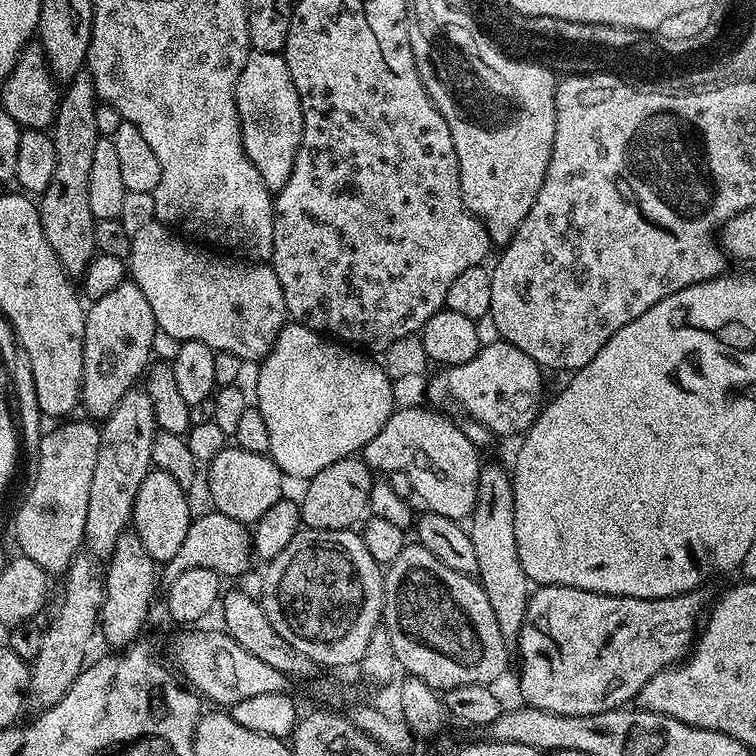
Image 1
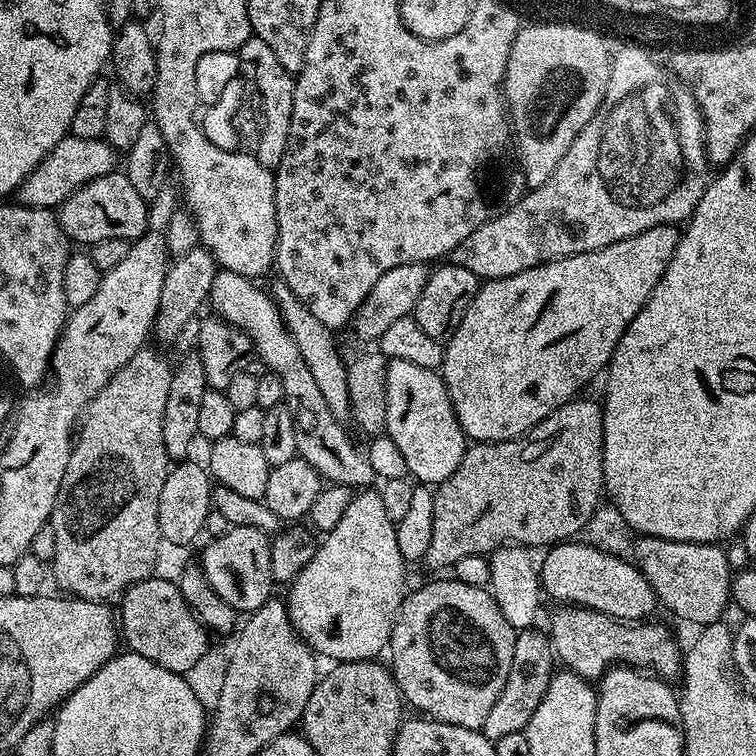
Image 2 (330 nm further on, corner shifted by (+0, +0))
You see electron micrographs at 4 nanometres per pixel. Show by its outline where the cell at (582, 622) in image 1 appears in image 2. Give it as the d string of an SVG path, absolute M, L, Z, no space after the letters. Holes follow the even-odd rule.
M533 626L517 631L514 642L514 662L510 662L510 674L506 678L506 686L502 686L502 694L490 714L486 714L486 722L482 729L486 738L495 742L505 734L525 731L534 718L534 710L538 710L538 702L546 694L546 686L550 686L554 671L554 653L552 641L547 635Z

